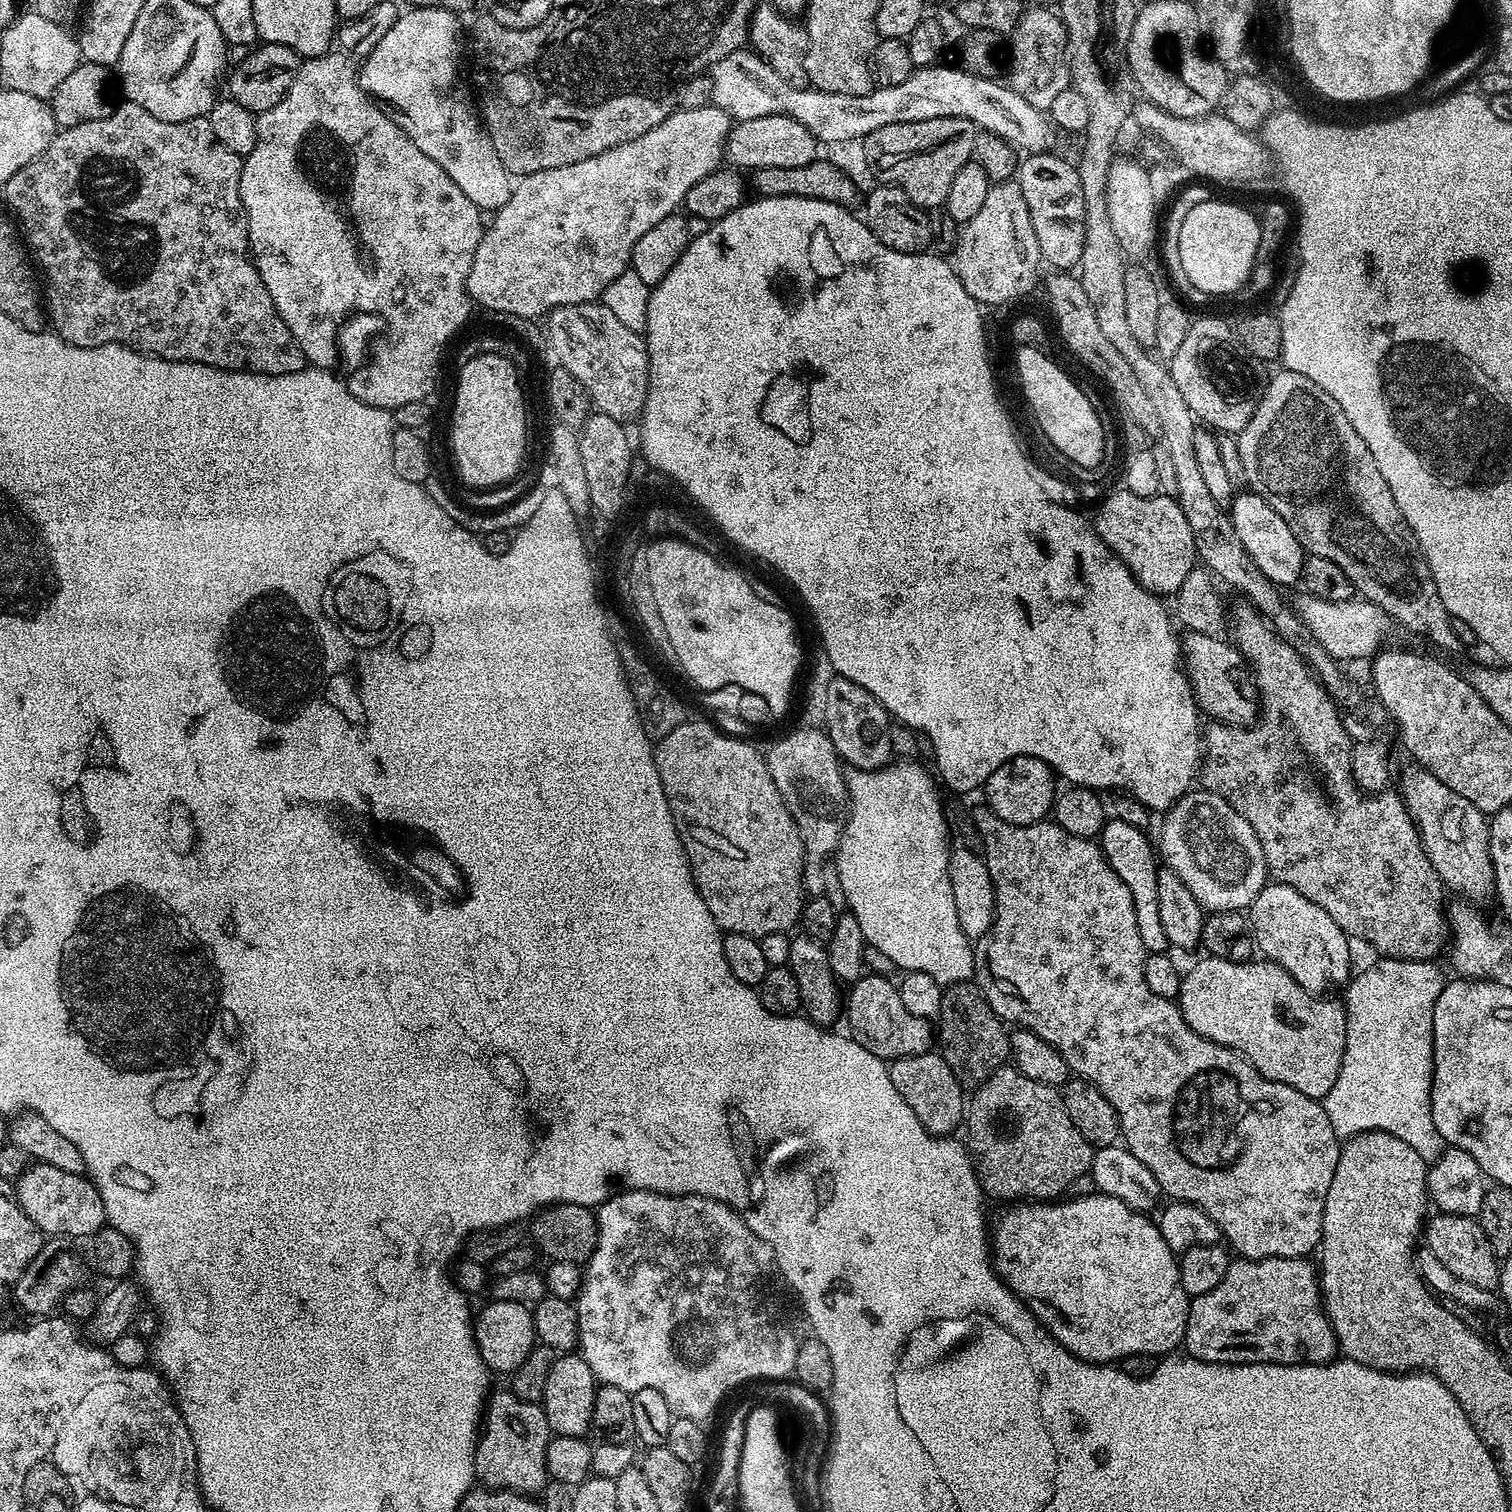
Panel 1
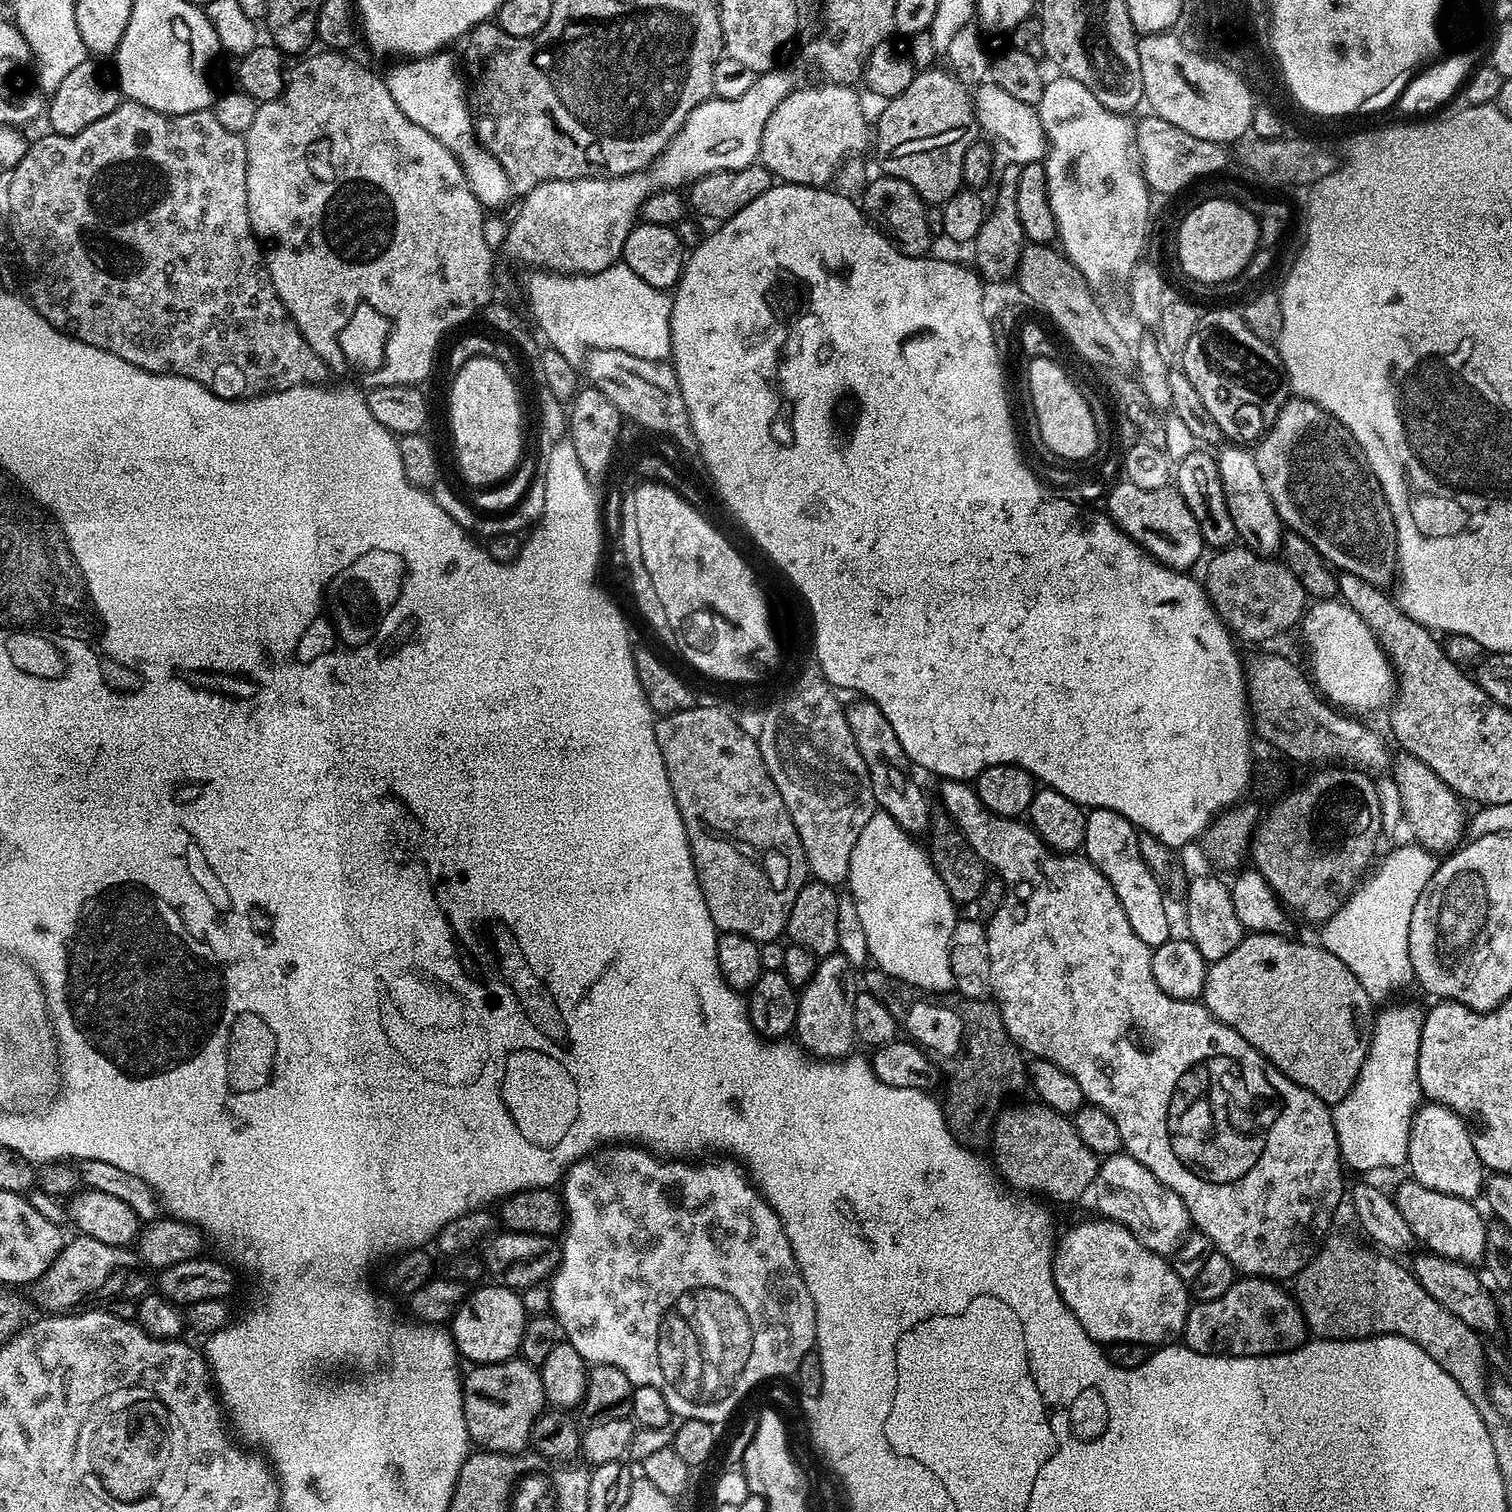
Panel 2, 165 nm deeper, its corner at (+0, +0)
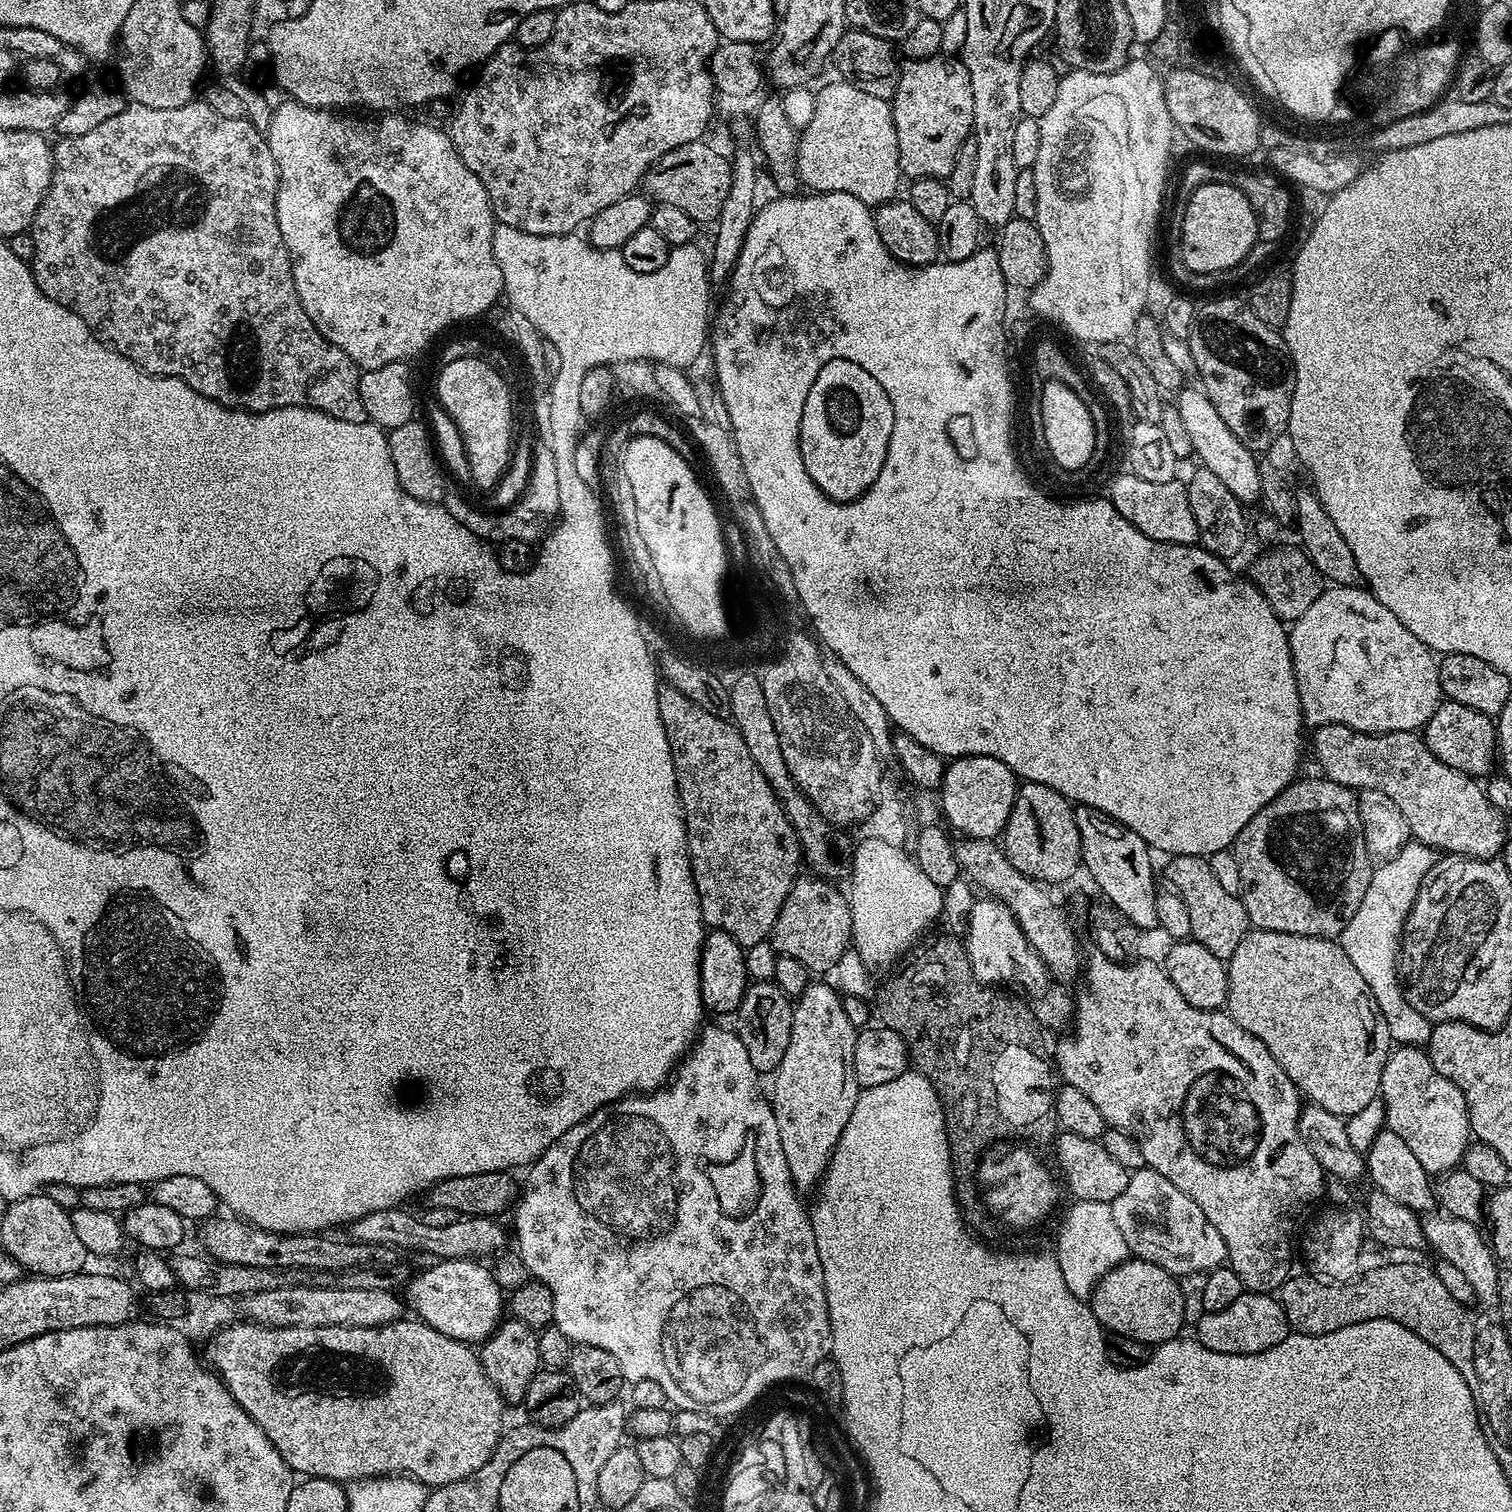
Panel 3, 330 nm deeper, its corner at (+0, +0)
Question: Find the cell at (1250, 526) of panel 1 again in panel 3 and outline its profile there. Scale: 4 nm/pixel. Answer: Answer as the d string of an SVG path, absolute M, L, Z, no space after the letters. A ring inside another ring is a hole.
M1185 386L1175 397L1174 407L1178 414L1182 414L1182 423L1186 425L1186 434L1190 434L1195 459L1200 459L1199 463L1206 470L1210 470L1210 474L1218 474L1218 479L1230 489L1230 494L1234 494L1234 498L1238 498L1241 504L1256 504L1261 499L1261 465L1256 465L1257 457L1254 453L1236 437L1230 426L1226 426L1226 422L1222 422L1222 414L1214 410L1214 402L1210 402L1208 395L1199 387Z

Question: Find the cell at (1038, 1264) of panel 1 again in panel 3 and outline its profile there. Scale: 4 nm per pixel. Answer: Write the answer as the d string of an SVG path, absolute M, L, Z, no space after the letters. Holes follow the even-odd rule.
M1139 1258L1125 1260L1098 1281L1090 1297L1090 1307L1101 1328L1149 1346L1177 1339L1180 1328L1185 1327L1179 1279L1162 1270L1162 1266Z

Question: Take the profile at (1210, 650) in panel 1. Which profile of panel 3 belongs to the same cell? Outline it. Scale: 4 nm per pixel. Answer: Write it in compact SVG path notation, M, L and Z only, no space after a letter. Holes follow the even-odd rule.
M1322 725L1311 733L1310 752L1316 755L1321 768L1319 771L1327 779L1353 790L1380 791L1386 794L1386 797L1393 799L1409 823L1413 841L1430 846L1444 854L1471 856L1473 860L1490 860L1503 853L1506 816L1488 801L1485 789L1473 777L1446 766L1446 762L1438 759L1428 749L1419 731L1378 734L1355 732L1350 726L1344 725Z

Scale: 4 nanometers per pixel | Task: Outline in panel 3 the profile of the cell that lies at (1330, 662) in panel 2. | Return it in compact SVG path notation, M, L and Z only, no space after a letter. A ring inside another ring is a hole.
M1327 587L1289 627L1288 641L1307 727L1350 726L1355 732L1390 733L1423 729L1442 702L1439 665L1431 649L1398 621L1365 587Z

